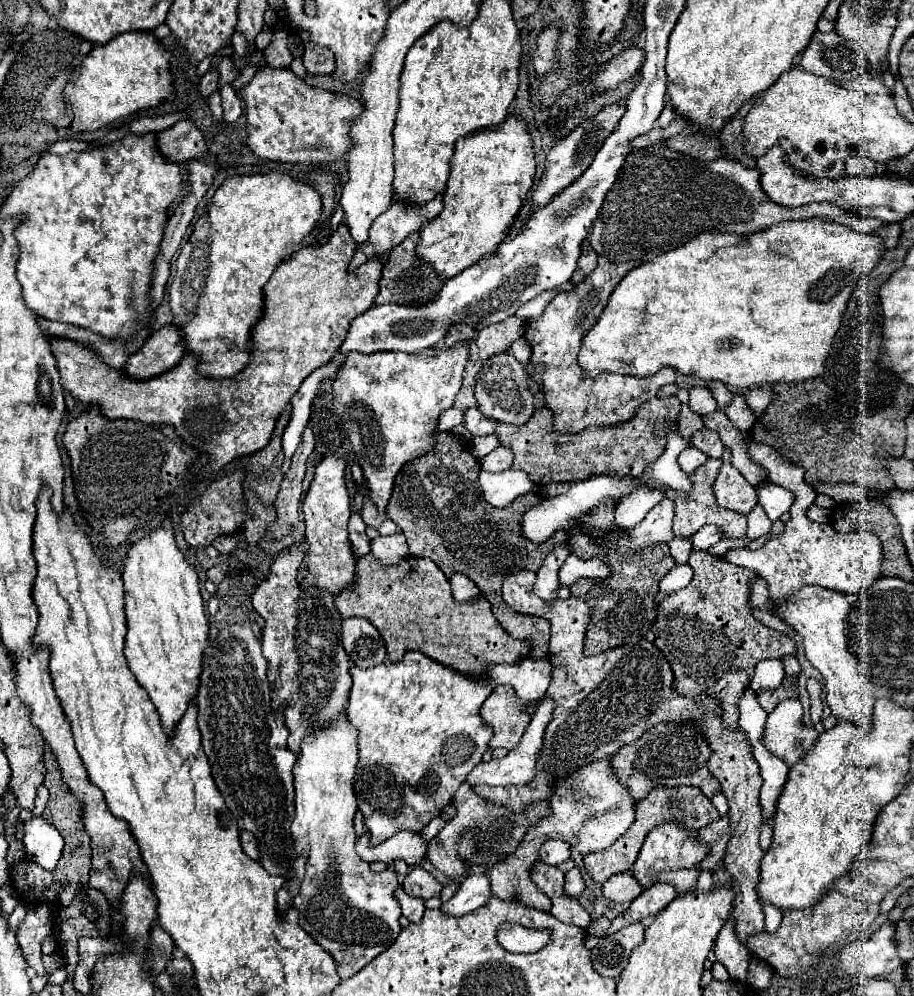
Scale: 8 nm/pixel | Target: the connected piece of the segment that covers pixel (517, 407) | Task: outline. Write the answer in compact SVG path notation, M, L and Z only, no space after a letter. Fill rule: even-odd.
M510 351L498 353L482 363L482 369L476 375L476 387L474 397L478 401L478 409L486 417L494 417L496 421L506 421L514 425L526 423L534 413L534 395L528 387L528 373L520 361L514 359Z

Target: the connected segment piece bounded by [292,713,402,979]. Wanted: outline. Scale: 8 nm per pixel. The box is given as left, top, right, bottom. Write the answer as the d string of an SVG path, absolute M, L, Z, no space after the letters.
M346 713L338 717L330 727L324 727L302 741L300 757L294 765L294 787L296 787L296 815L292 821L292 845L294 853L300 855L304 847L308 847L306 855L306 875L300 885L300 893L294 897L292 905L300 911L300 927L336 961L338 975L342 979L352 977L362 967L366 967L372 959L376 959L382 951L386 951L400 933L400 903L396 899L398 879L396 871L386 869L382 873L370 871L370 865L362 861L354 851L354 813L356 813L356 797L354 797L354 775L358 763L356 749L356 729L346 719Z

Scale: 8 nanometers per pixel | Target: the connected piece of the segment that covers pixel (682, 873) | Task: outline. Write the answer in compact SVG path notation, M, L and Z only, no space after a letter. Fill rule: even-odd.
M680 869L680 871L672 871L672 873L662 873L660 881L674 885L676 891L680 895L684 895L684 893L696 889L698 875L700 875L700 869Z

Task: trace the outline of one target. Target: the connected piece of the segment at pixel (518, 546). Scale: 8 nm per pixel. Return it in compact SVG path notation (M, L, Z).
M436 433L436 443L434 443L432 451L428 451L426 455L422 455L414 461L408 461L398 471L398 477L394 481L394 491L392 491L390 503L386 507L386 515L406 535L410 555L432 559L448 579L454 573L462 573L468 579L472 579L478 585L478 589L482 591L482 597L486 597L486 601L490 601L492 613L498 619L498 623L512 637L530 641L532 649L530 649L528 657L546 659L548 657L548 639L550 639L550 621L544 617L538 617L538 615L522 615L522 613L516 613L514 609L510 609L502 599L500 587L502 587L502 579L510 573L516 573L522 569L536 573L540 569L542 561L546 559L546 555L552 553L554 547L568 541L568 533L556 533L554 537L550 537L550 541L544 541L544 545L534 545L532 541L526 541L526 537L522 537L522 517L524 517L526 509L532 509L534 505L538 505L540 497L536 493L526 493L524 497L520 497L520 505L510 505L510 511L494 509L490 503L484 501L484 497L478 489L478 473L480 473L480 463L472 455L468 443L460 441L452 433Z

